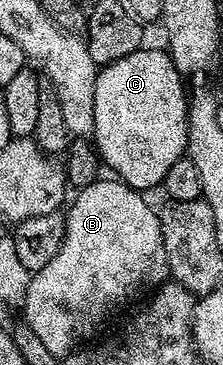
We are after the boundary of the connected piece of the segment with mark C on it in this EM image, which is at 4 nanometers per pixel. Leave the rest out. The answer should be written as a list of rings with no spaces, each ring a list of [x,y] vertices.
[[[140,48],[121,56],[113,64],[102,67],[95,76],[93,92],[93,145],[112,175],[134,190],[148,192],[165,180],[169,168],[187,152],[187,104],[188,91],[185,79],[177,72],[170,53],[166,49]]]

